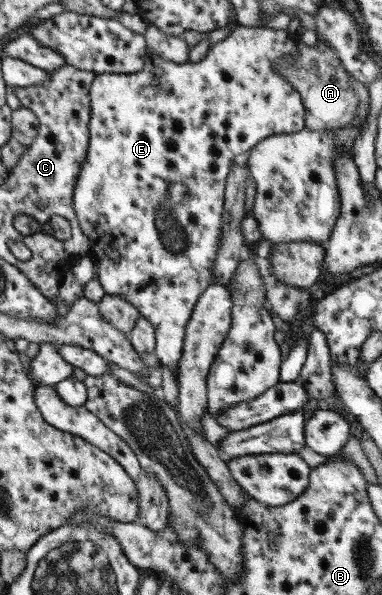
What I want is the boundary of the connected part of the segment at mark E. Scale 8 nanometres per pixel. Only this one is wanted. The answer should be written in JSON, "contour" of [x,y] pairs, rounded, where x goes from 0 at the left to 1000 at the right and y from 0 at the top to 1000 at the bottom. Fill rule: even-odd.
{"contour":[[[636,42],[615,44],[613,52],[584,71],[560,74],[542,94],[508,106],[479,106],[432,101],[390,84],[380,103],[380,111],[366,121],[353,124],[264,124],[249,131],[238,146],[236,163],[241,168],[241,200],[236,202],[236,252],[228,257],[223,277],[204,296],[204,309],[194,319],[194,351],[202,353],[204,368],[215,385],[236,405],[236,427],[257,449],[262,474],[280,496],[306,496],[306,499],[332,501],[338,509],[353,513],[369,526],[369,533],[385,533],[406,550],[411,587],[406,595],[419,603],[421,612],[442,615],[466,645],[466,622],[474,605],[487,593],[487,555],[508,533],[510,514],[542,484],[555,479],[573,479],[563,466],[563,439],[571,434],[576,407],[581,405],[581,380],[589,378],[592,353],[592,309],[597,296],[607,287],[615,272],[641,266],[657,250],[665,250],[683,237],[728,225],[767,225],[801,215],[804,180],[793,171],[791,158],[762,141],[757,134],[730,124],[720,114],[741,97],[775,101],[785,94],[785,74],[762,64],[754,49],[736,50],[691,44],[647,45]],[[479,306],[490,309],[490,326],[495,339],[453,343],[445,331],[448,309]]]}

